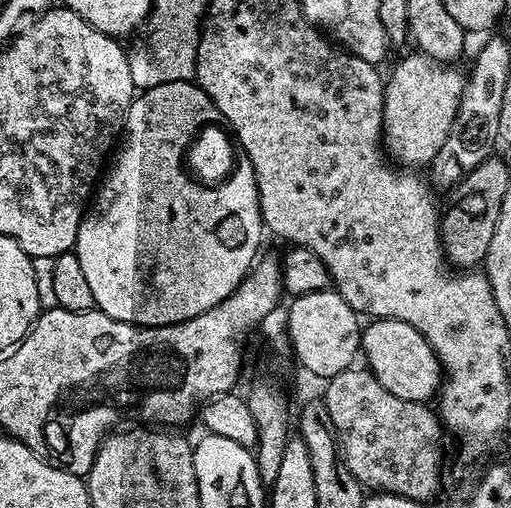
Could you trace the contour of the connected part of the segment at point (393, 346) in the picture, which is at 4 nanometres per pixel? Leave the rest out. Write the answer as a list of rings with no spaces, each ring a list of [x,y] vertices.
[[[375,317],[368,323],[371,324],[368,327],[366,324],[361,331],[361,355],[364,360],[367,358],[366,370],[377,377],[393,397],[414,403],[434,400],[443,386],[443,367],[426,337],[405,321]]]

